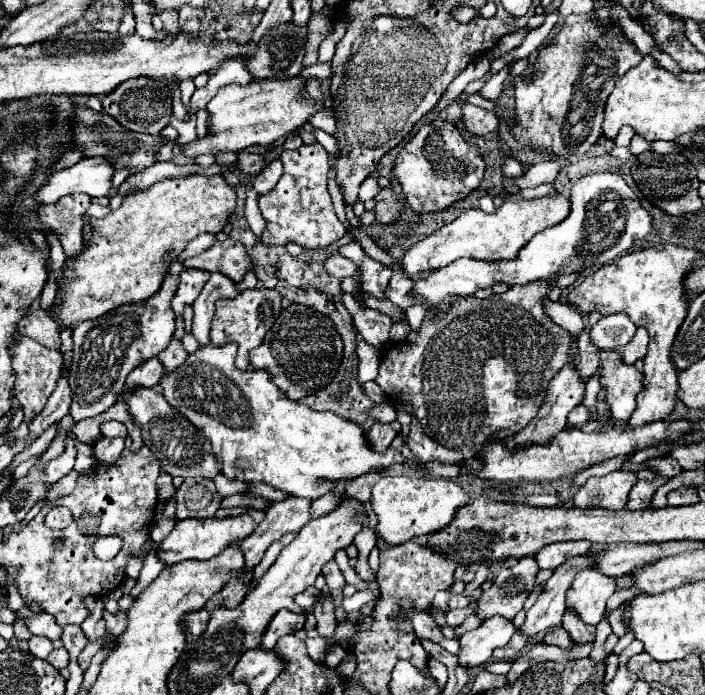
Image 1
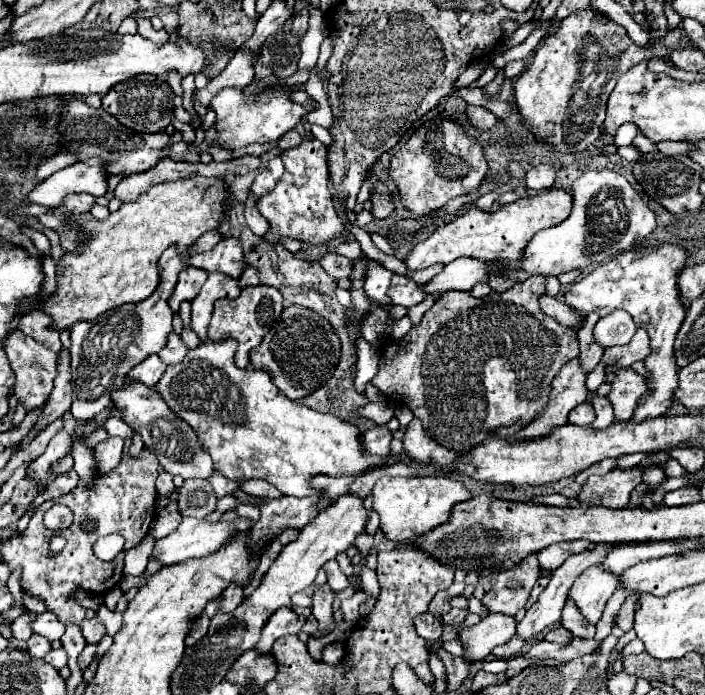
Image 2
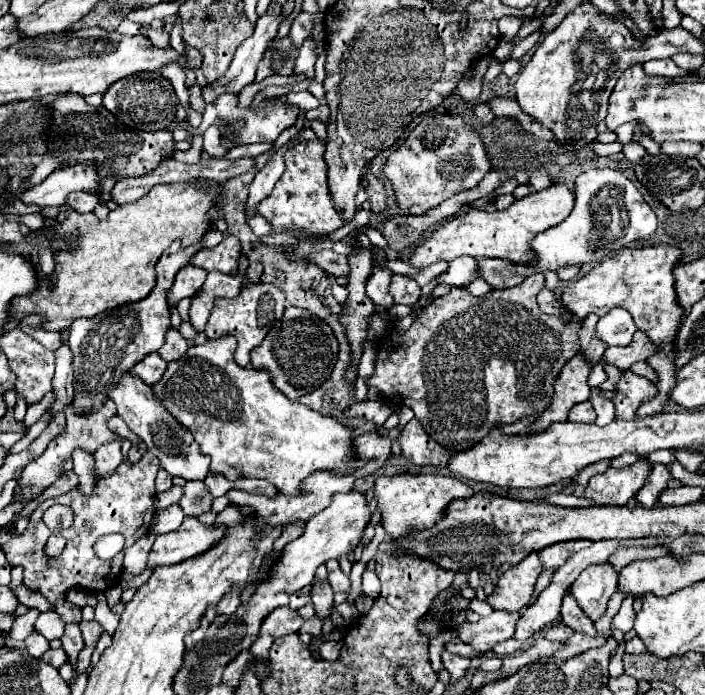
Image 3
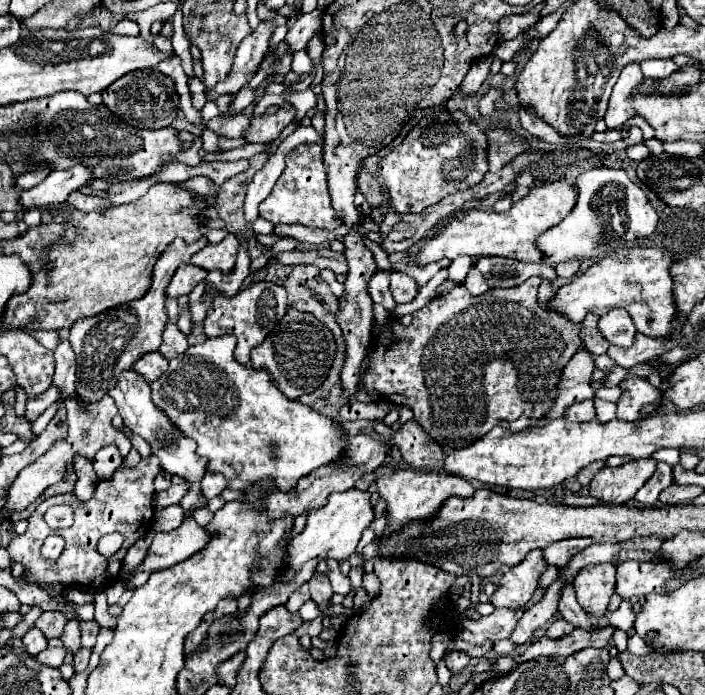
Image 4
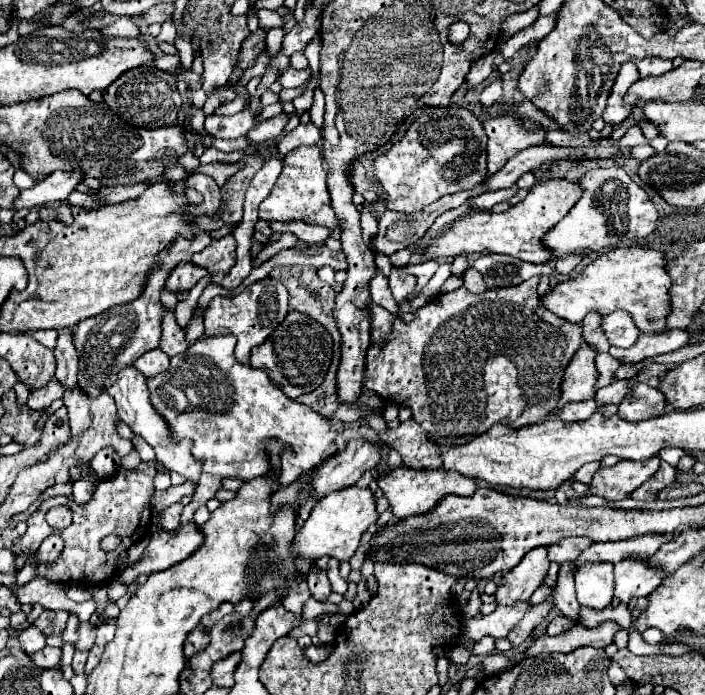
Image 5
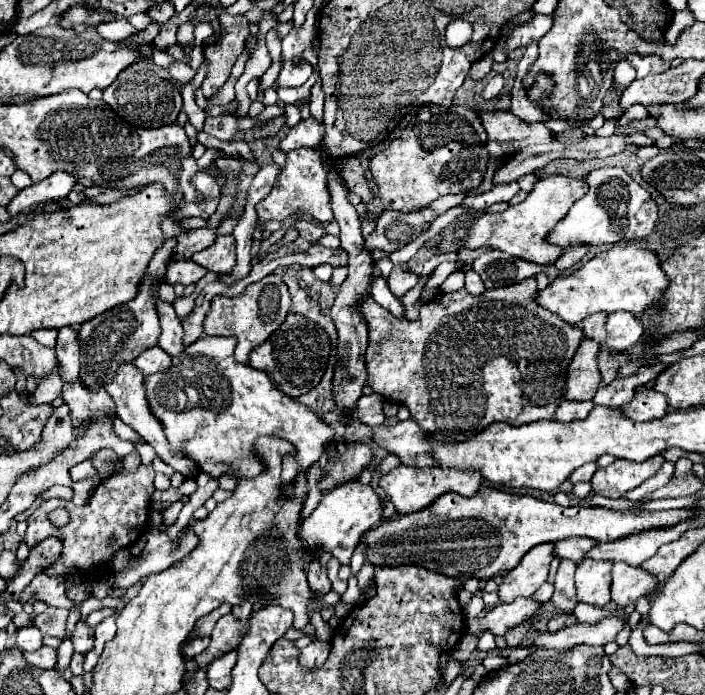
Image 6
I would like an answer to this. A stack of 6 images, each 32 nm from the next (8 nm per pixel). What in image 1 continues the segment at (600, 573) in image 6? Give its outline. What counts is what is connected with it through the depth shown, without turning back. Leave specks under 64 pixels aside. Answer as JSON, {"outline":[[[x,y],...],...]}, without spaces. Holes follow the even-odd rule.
{"outline":[[[594,568],[580,572],[566,596],[566,606],[574,608],[586,624],[598,624],[606,610],[606,600],[614,594],[616,582]]]}

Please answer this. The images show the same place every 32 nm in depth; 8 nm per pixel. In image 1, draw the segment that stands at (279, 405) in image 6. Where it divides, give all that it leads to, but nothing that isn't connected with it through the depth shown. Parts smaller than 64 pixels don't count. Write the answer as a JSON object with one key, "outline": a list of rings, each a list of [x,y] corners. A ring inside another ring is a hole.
{"outline":[[[236,344],[200,346],[196,352],[188,354],[182,366],[166,372],[160,380],[160,390],[168,404],[176,408],[188,422],[198,428],[206,440],[212,444],[212,454],[222,464],[222,474],[230,480],[262,480],[274,488],[302,498],[320,498],[330,492],[330,484],[318,484],[318,480],[338,480],[356,478],[372,470],[388,468],[396,462],[404,462],[404,456],[396,450],[386,454],[376,454],[368,448],[364,430],[332,412],[316,412],[306,404],[290,400],[268,376],[266,370],[246,372],[234,366]]]}

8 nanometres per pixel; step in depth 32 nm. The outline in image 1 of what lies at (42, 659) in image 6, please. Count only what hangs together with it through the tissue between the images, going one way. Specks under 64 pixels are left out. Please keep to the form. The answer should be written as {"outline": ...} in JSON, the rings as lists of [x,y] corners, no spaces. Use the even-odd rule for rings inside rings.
{"outline":[[[58,648],[58,650],[52,650],[50,652],[50,656],[46,658],[52,666],[56,666],[58,670],[62,670],[62,668],[66,668],[68,666],[68,652],[64,650],[64,648]]]}

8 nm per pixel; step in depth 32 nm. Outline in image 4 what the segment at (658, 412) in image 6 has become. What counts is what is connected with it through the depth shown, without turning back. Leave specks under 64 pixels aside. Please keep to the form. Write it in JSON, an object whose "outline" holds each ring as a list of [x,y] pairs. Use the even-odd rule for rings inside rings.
{"outline":[[[628,376],[626,380],[622,380],[622,388],[624,394],[618,400],[618,412],[616,416],[620,420],[642,420],[642,408],[644,404],[654,404],[656,400],[662,400],[662,392],[658,388],[654,388],[646,378],[638,378],[638,376]]]}

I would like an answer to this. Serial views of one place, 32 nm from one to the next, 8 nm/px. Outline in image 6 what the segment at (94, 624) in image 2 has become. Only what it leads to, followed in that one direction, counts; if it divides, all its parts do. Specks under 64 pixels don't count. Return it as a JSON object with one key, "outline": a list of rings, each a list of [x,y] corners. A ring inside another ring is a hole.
{"outline":[[[78,624],[76,632],[72,634],[72,644],[74,644],[74,652],[78,654],[86,654],[94,648],[94,630],[88,628],[86,624]]]}

